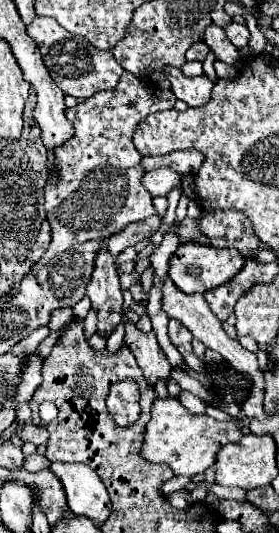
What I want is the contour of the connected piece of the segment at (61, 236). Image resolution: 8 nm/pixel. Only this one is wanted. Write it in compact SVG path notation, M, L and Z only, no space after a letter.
M124 73L116 89L96 93L76 107L66 109L66 119L74 125L74 135L54 149L54 171L44 189L52 241L42 259L32 265L30 273L40 271L54 255L74 245L108 239L120 233L128 223L156 215L152 197L140 183L140 175L144 175L140 167L142 155L134 147L132 135L150 113L172 109L174 103L176 95L172 91L152 85L146 87L138 77Z

